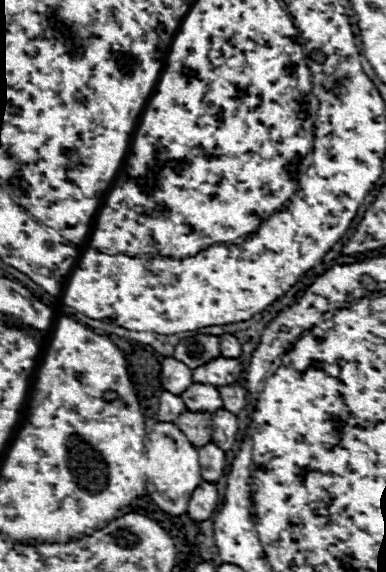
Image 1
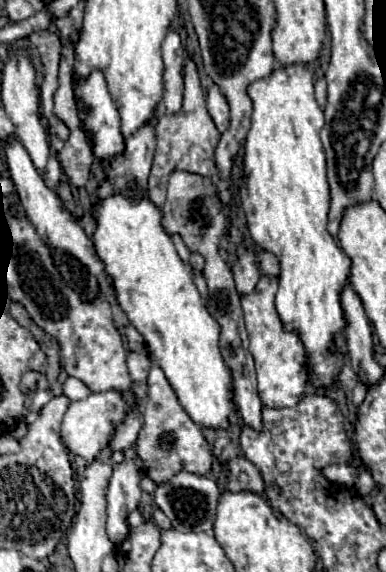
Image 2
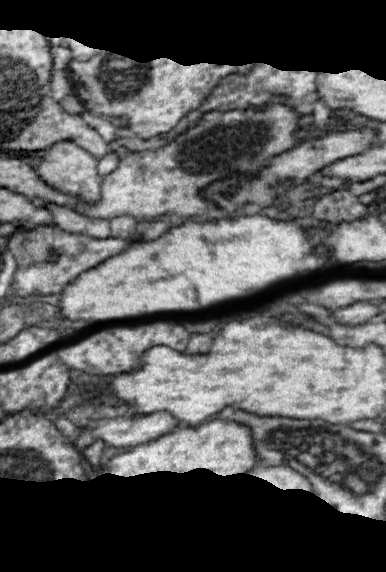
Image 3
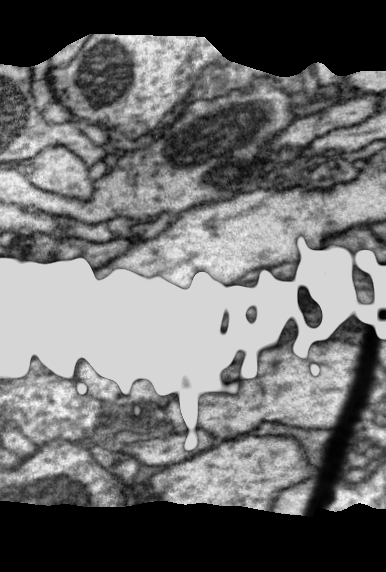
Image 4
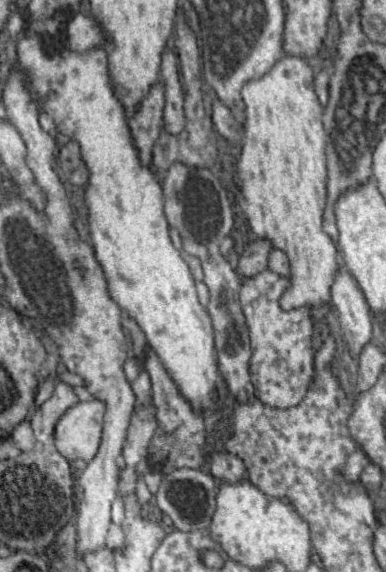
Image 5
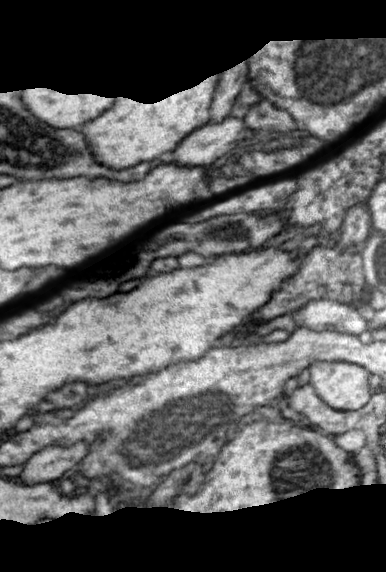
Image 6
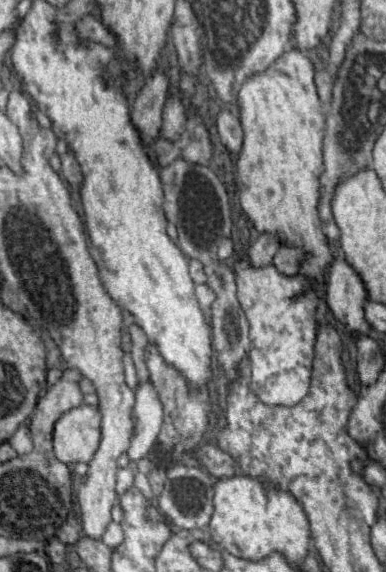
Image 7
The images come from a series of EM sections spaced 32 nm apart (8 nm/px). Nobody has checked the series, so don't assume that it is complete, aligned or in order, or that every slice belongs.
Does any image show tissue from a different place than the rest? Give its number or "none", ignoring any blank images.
1

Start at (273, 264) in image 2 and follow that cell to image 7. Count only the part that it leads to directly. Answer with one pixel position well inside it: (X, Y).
(289, 261)

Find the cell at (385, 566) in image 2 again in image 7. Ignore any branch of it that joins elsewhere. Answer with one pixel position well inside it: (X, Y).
(382, 537)

